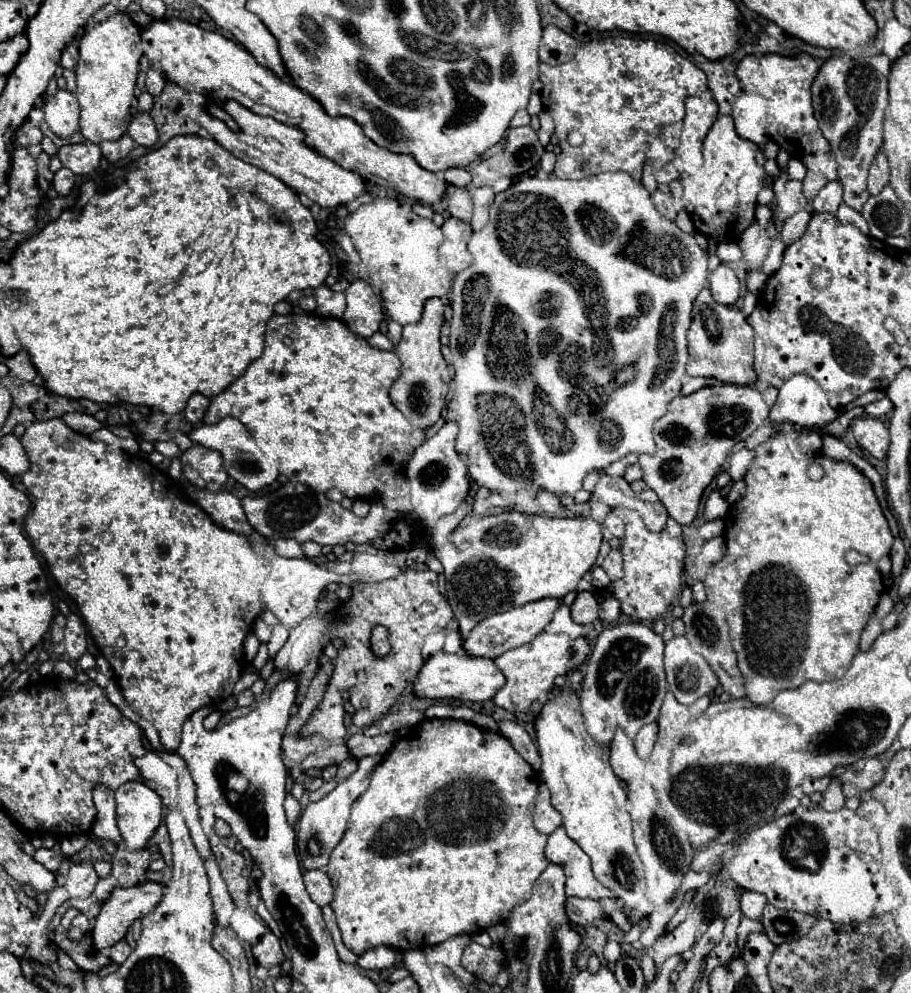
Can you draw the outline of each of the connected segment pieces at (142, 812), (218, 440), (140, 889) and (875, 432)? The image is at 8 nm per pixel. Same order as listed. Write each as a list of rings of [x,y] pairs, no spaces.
[[[139,779],[123,783],[113,791],[117,801],[117,827],[129,849],[141,849],[161,821],[163,803]]]
[[[223,417],[213,425],[199,425],[197,429],[190,432],[189,437],[193,437],[197,445],[219,451],[223,457],[223,469],[249,491],[257,491],[279,477],[279,461],[267,459],[267,455],[259,451],[255,439],[251,439],[251,431],[247,431],[247,427],[243,427],[243,423],[239,423],[239,419],[235,417]]]
[[[141,883],[141,885],[135,885],[135,887],[115,887],[115,891],[111,891],[111,899],[107,899],[107,903],[103,903],[103,907],[99,909],[99,915],[93,919],[93,927],[89,931],[91,949],[103,951],[107,947],[113,947],[117,941],[121,941],[125,937],[129,925],[135,919],[153,911],[161,893],[163,893],[163,887],[157,885],[157,883]]]
[[[861,415],[851,425],[851,431],[853,431],[853,437],[857,439],[857,443],[863,449],[867,449],[875,459],[885,457],[887,447],[889,447],[889,437],[887,437],[887,427],[883,425],[883,421],[879,417]]]

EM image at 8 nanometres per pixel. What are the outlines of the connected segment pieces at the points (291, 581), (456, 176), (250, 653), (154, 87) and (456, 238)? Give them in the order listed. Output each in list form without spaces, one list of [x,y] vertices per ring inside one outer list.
[[[271,555],[271,573],[263,585],[263,601],[265,605],[279,617],[279,621],[287,627],[293,629],[301,619],[317,611],[319,595],[321,591],[335,581],[351,583],[355,581],[355,575],[337,575],[335,571],[329,571],[317,563],[313,563],[307,557],[295,557],[295,559],[285,559],[279,555]]]
[[[447,169],[443,179],[445,179],[445,183],[457,185],[457,187],[469,187],[471,173],[467,169]]]
[[[250,633],[243,644],[243,654],[244,654],[244,658],[246,661],[251,662],[260,647],[260,641],[257,639],[257,637],[255,637],[255,635],[253,633]]]
[[[149,65],[149,69],[147,69],[147,91],[151,95],[157,95],[163,89],[163,83],[165,83],[165,75],[163,75],[161,67]]]
[[[447,215],[441,229],[443,229],[443,235],[445,235],[445,243],[439,249],[441,259],[455,273],[467,269],[473,263],[473,257],[465,247],[467,239],[473,233],[471,225],[463,223],[463,219],[455,219],[453,215]]]

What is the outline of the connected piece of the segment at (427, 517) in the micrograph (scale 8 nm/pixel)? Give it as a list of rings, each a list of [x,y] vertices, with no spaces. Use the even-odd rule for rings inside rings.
[[[445,421],[445,425],[435,431],[427,441],[423,441],[411,455],[407,467],[405,467],[405,477],[411,489],[411,501],[415,511],[419,513],[421,521],[433,523],[441,515],[453,513],[459,503],[467,497],[469,487],[471,487],[471,475],[467,469],[467,463],[459,459],[459,453],[455,449],[455,435],[457,435],[457,423],[455,421]]]

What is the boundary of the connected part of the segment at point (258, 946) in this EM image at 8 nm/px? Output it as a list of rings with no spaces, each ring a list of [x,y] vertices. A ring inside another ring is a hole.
[[[265,931],[265,933],[259,937],[259,941],[253,945],[251,951],[253,951],[253,955],[257,957],[257,961],[259,961],[261,965],[265,965],[266,968],[281,965],[285,960],[281,943],[279,943],[279,939],[277,939],[271,931]]]

